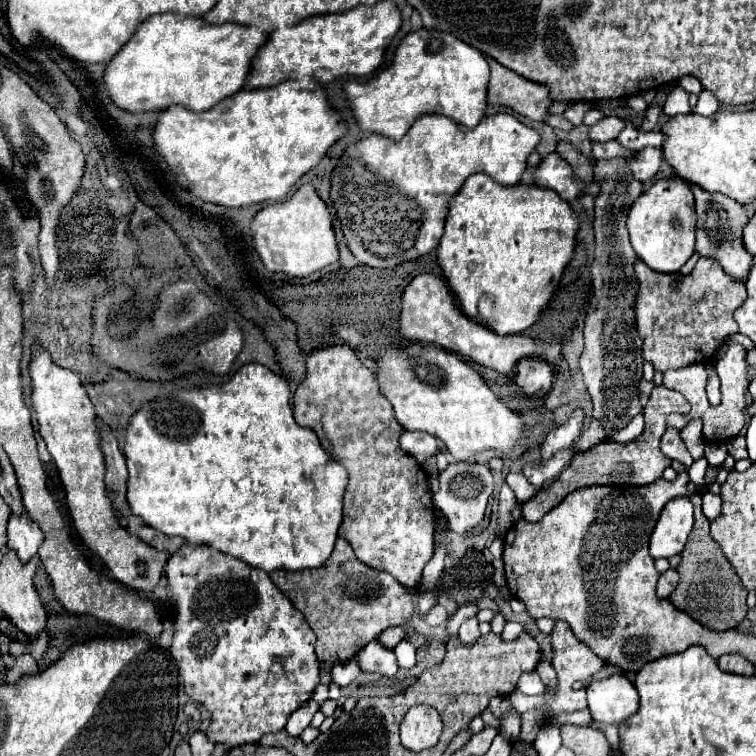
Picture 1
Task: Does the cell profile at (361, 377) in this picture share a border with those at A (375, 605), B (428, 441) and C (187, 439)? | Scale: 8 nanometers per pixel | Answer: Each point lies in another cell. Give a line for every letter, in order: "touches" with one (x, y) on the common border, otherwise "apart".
A: touches (373, 566)
B: touches (406, 451)
C: touches (327, 455)

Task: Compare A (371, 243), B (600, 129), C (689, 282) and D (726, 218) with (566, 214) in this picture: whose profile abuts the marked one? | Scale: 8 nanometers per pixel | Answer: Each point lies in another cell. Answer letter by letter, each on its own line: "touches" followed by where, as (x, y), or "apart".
A: touches (459, 189)
B: apart
C: apart
D: apart

